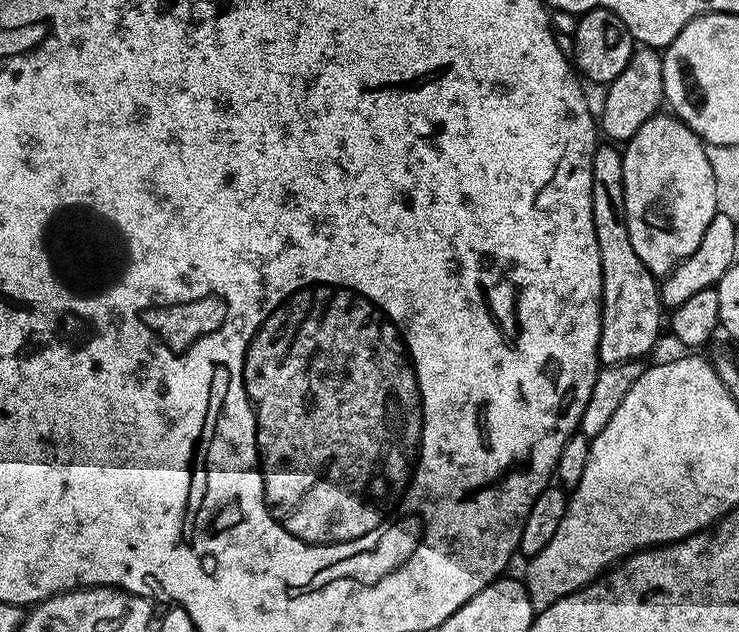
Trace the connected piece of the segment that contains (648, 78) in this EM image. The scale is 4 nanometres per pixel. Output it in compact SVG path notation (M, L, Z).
M637 47L630 62L626 62L626 70L622 70L622 74L607 85L605 92L608 93L604 96L604 113L598 116L599 131L603 135L605 132L609 141L626 142L638 134L638 126L657 115L665 103L663 55L654 48Z

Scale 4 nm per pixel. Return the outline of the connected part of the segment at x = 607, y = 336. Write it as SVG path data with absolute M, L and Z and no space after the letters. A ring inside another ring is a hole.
M604 142L592 156L592 213L598 254L602 262L600 303L601 365L643 361L660 336L660 290L657 277L634 254L630 230L624 217L624 157L615 143Z

